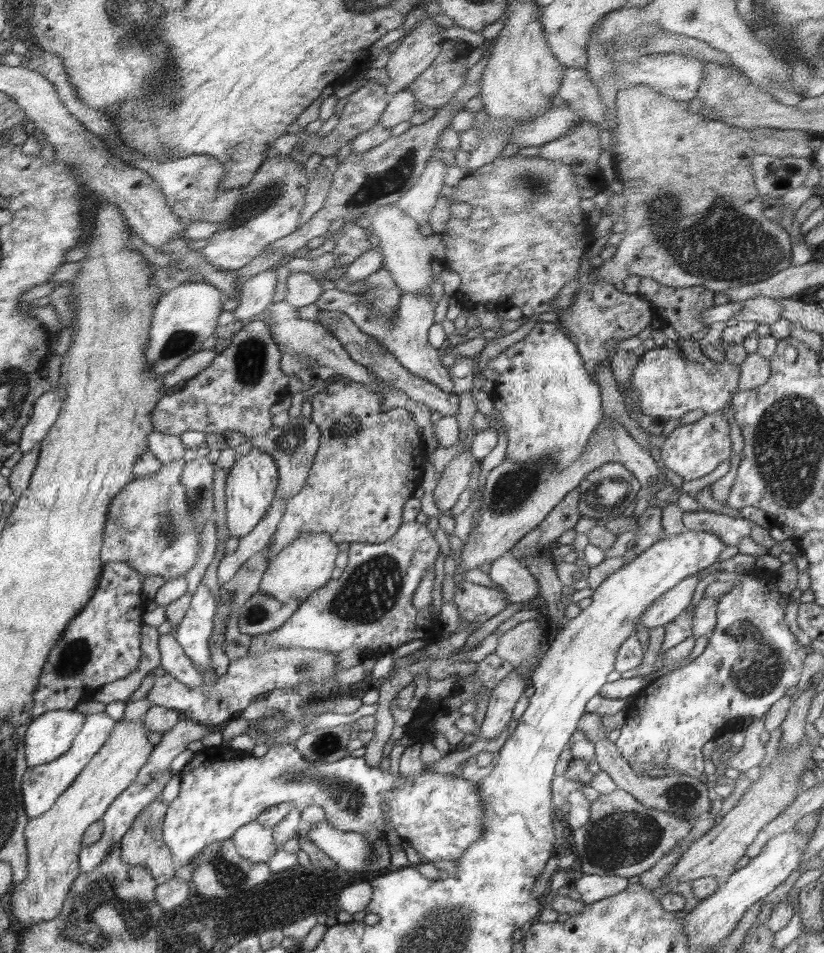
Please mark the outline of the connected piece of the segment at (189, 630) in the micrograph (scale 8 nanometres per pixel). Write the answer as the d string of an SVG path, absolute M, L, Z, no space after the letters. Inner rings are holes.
M201 581L195 594L192 595L184 618L177 624L178 628L173 630L180 648L184 649L192 664L202 667L206 672L214 670L209 638L213 633L213 618L216 611L214 594Z

